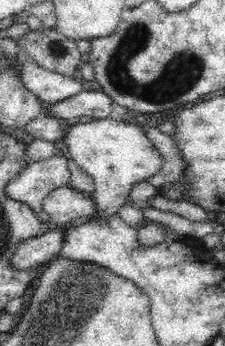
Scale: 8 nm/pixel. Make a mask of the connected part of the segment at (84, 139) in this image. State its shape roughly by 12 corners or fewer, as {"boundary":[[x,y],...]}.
{"boundary":[[137,119],[73,122],[58,145],[107,222],[162,167]]}

